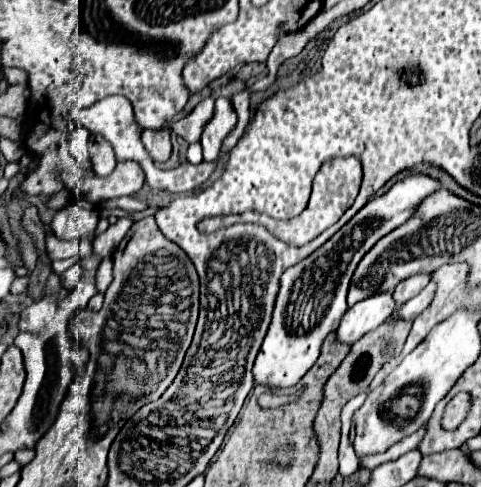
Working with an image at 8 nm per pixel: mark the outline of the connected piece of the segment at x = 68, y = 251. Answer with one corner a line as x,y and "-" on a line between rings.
50,231
46,233
46,253
52,261
78,255
78,241
60,241

